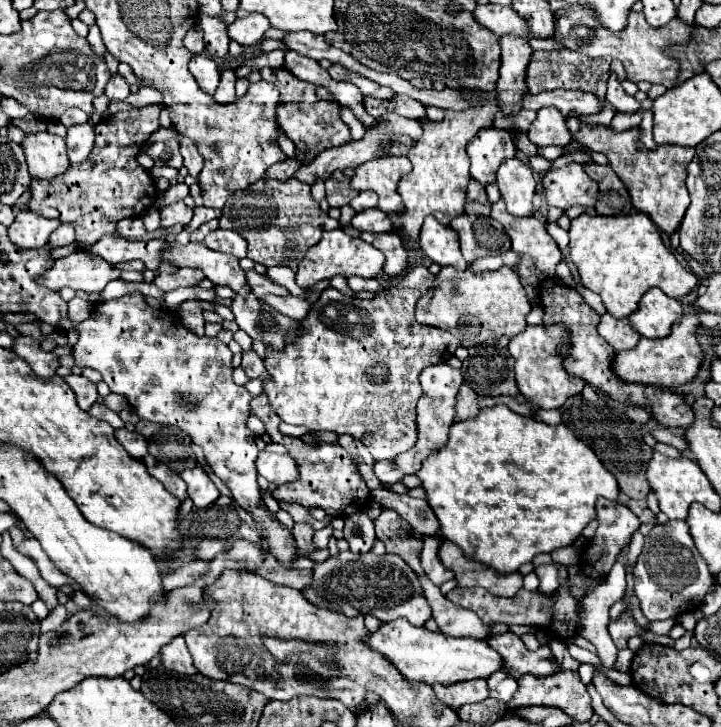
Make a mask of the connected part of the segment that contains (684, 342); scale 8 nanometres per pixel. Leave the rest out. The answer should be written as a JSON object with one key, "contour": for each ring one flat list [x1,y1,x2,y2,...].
{"contour":[[683,318,673,324,673,330,663,340,647,340,641,338,639,344,631,350,621,350,613,356,611,370,617,378,631,382,631,384,643,384,643,386,657,386,657,388,677,388,697,374,697,368,701,364,703,352,699,348,699,342,695,338,695,328,699,320,695,318]]}

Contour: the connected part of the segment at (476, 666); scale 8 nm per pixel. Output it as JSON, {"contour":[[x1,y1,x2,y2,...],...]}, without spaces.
{"contour":[[405,618,381,624,375,632,365,636,365,644,383,654,393,666,407,678,425,684,441,682,455,684,473,678,489,678,489,674,501,670,501,656,477,638,453,638,441,632,429,632,423,626,413,626]]}

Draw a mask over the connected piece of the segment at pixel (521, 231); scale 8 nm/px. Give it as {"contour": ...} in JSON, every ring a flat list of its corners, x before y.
{"contour":[[499,198,491,204,491,218,503,224,505,232,511,238,513,250,519,254,529,254,535,266,549,278,555,276,555,266,563,258,557,242,547,234,545,224,531,216,531,218,517,218,505,210,505,200]]}

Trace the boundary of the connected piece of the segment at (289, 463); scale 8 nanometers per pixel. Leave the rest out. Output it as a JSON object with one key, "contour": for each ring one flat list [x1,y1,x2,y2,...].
{"contour":[[259,452,257,472,267,482,279,486,279,484,285,484,285,482,293,482,297,478,297,464,289,454]]}

